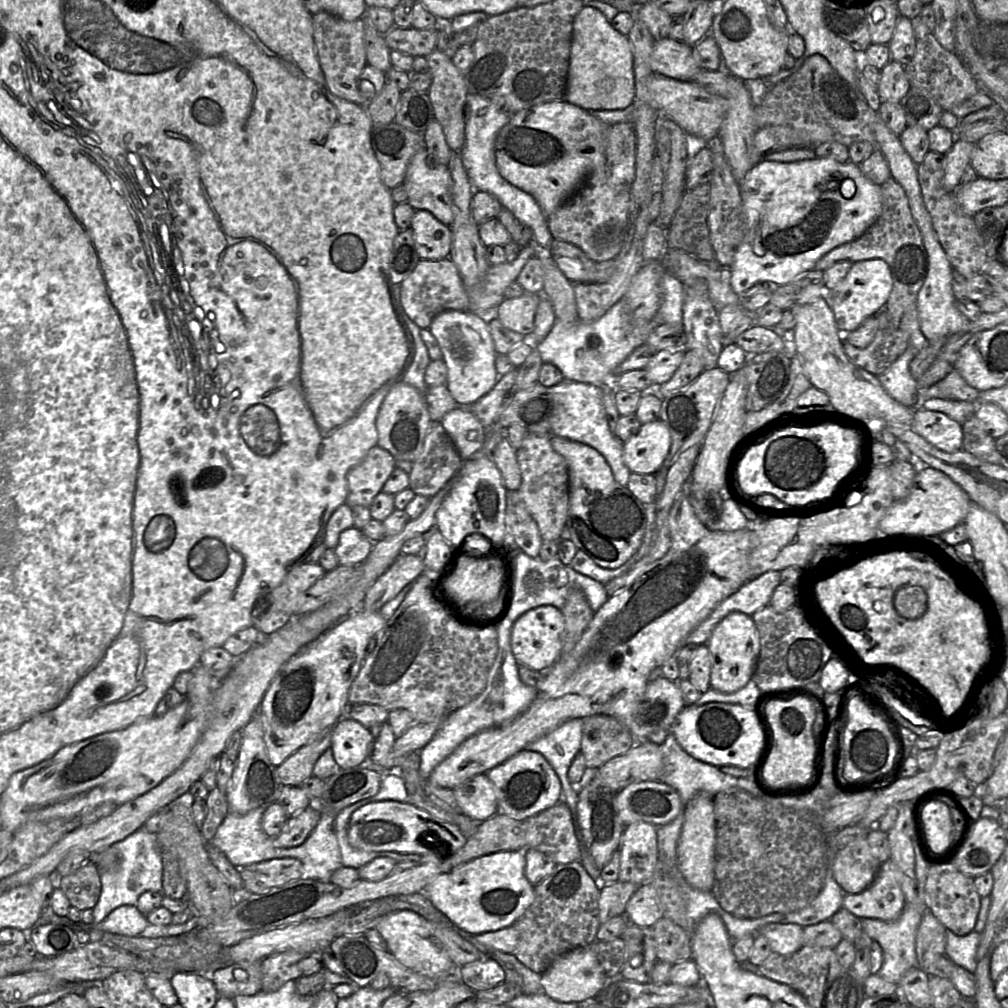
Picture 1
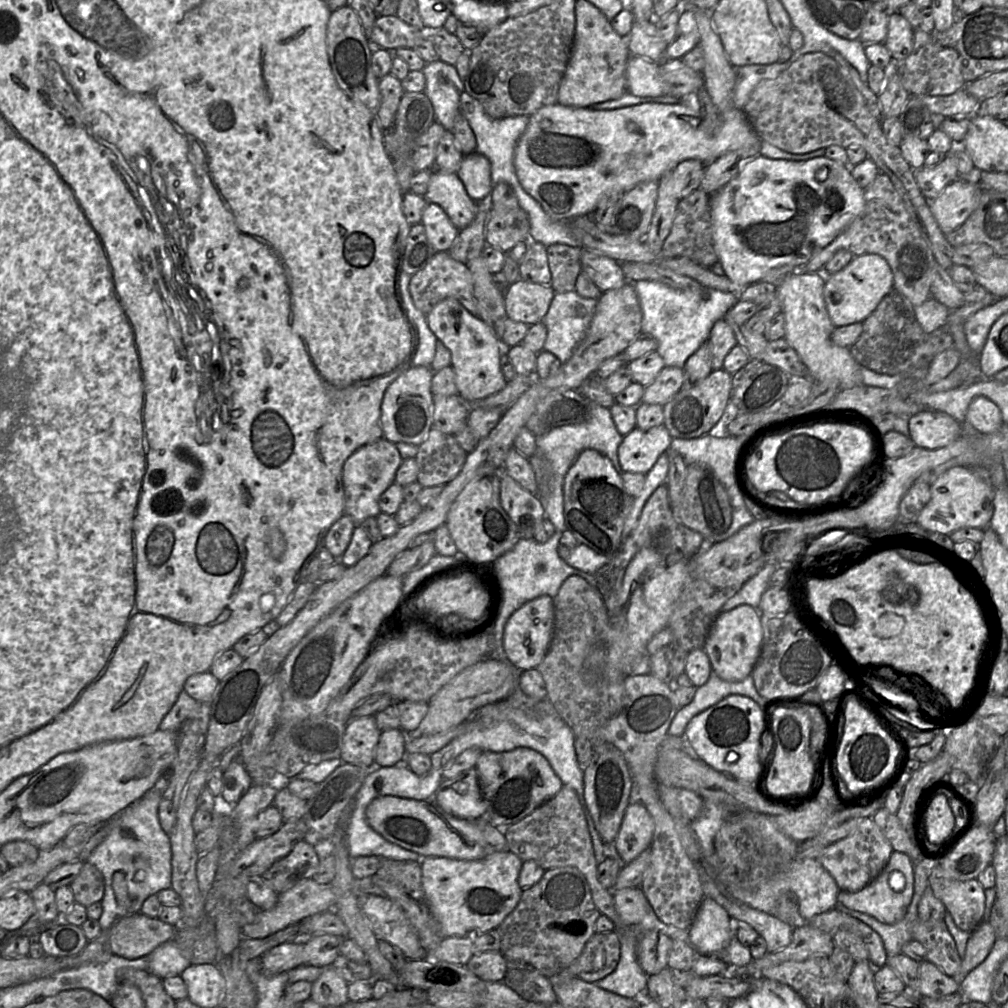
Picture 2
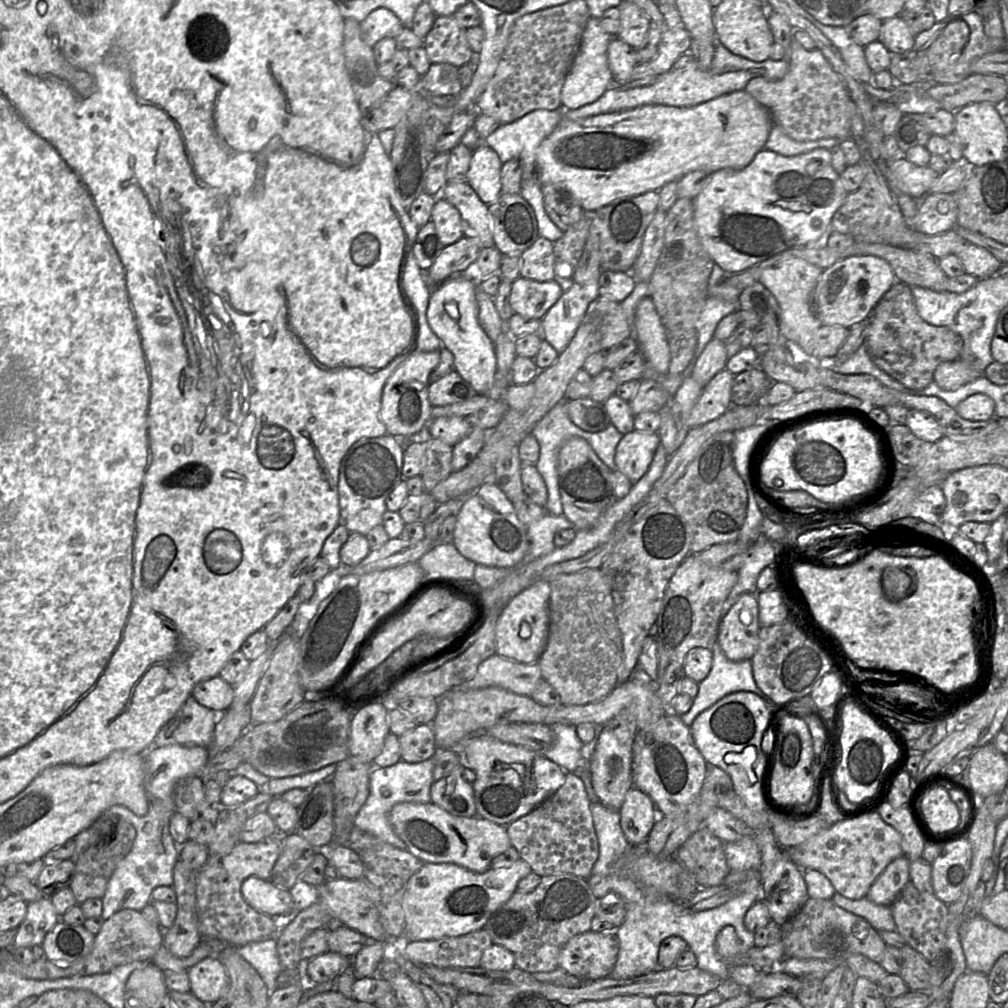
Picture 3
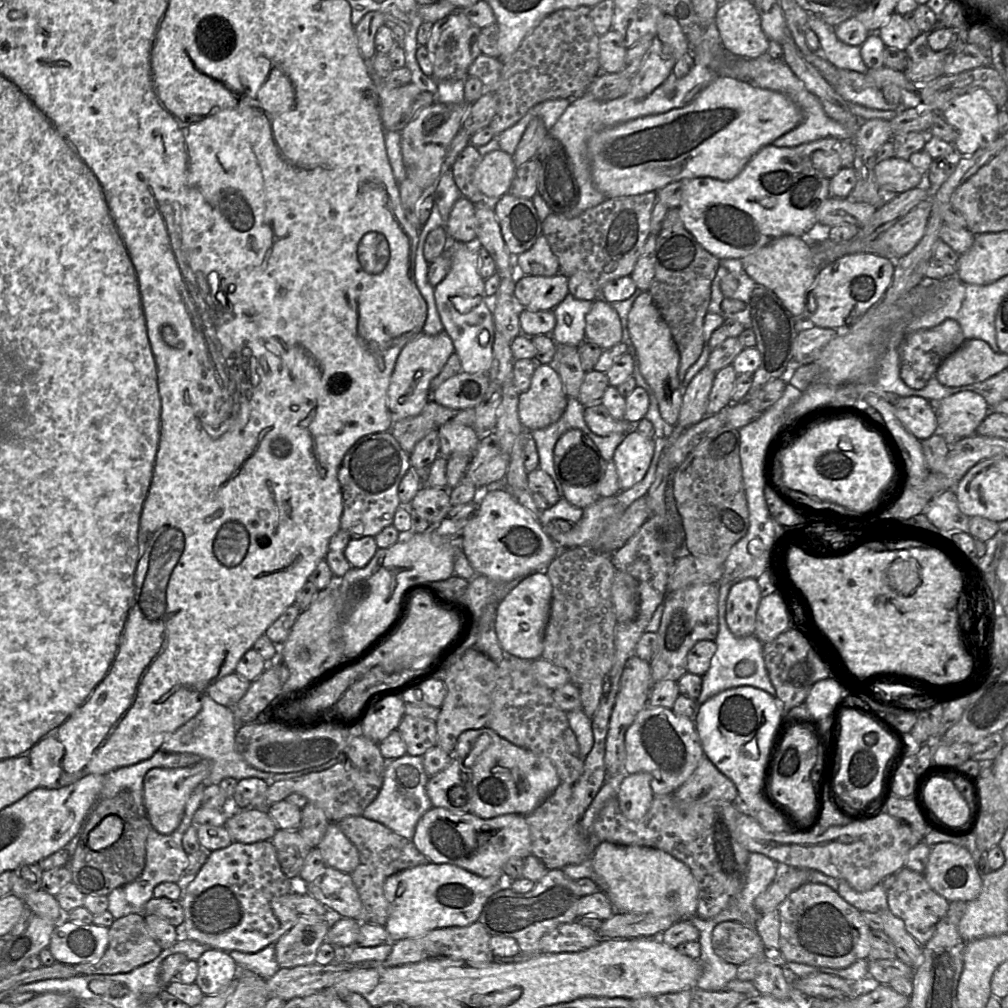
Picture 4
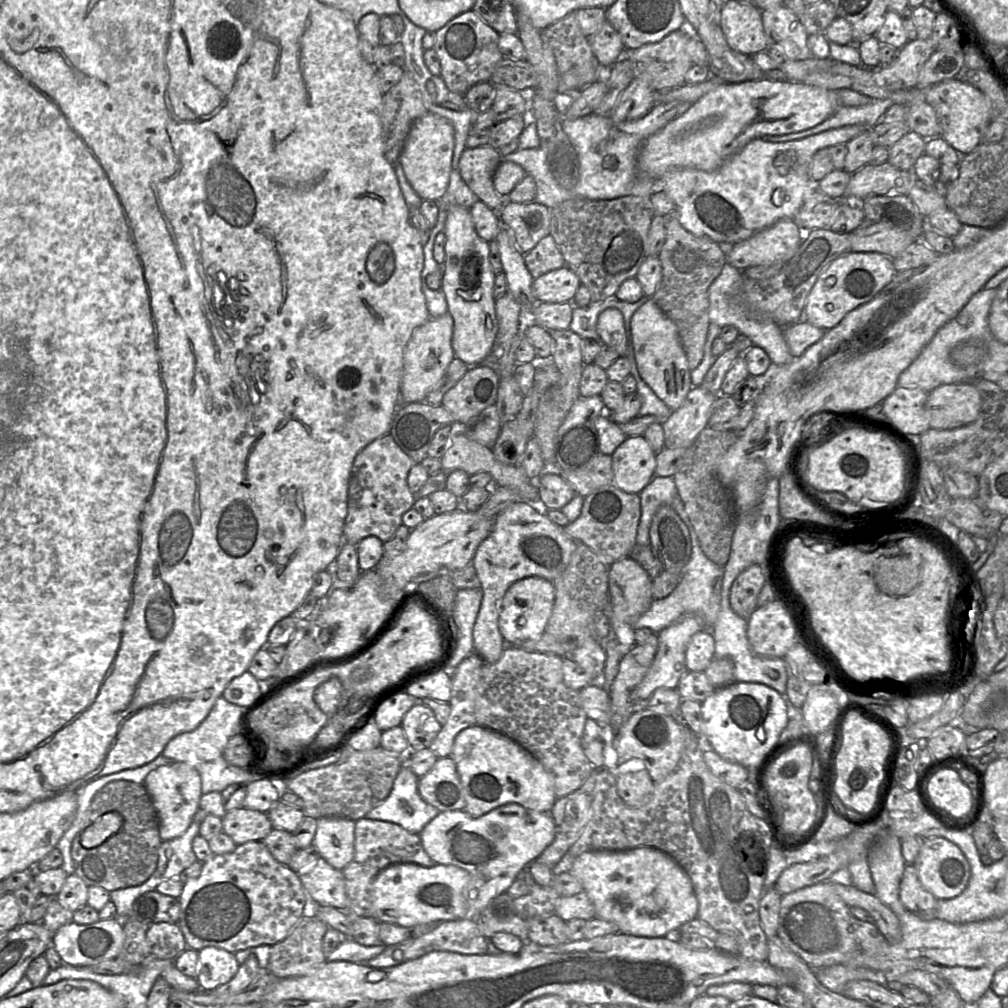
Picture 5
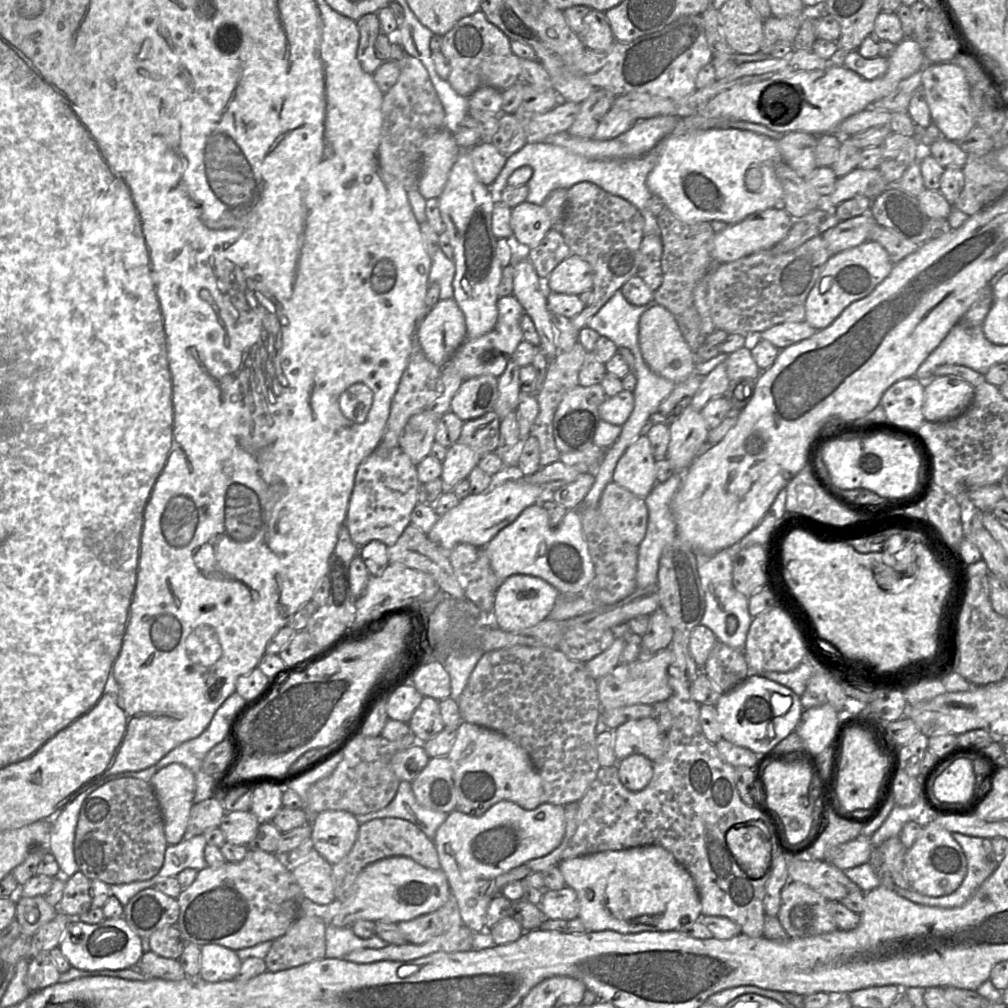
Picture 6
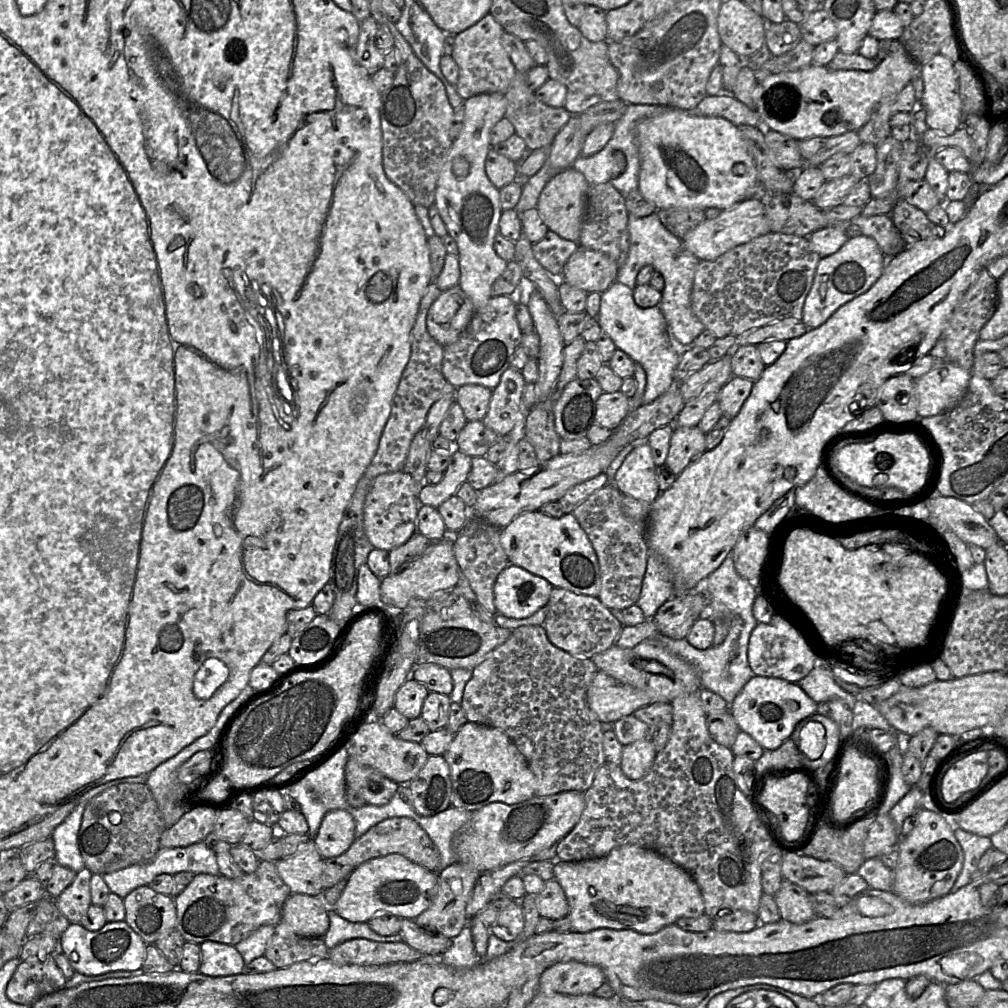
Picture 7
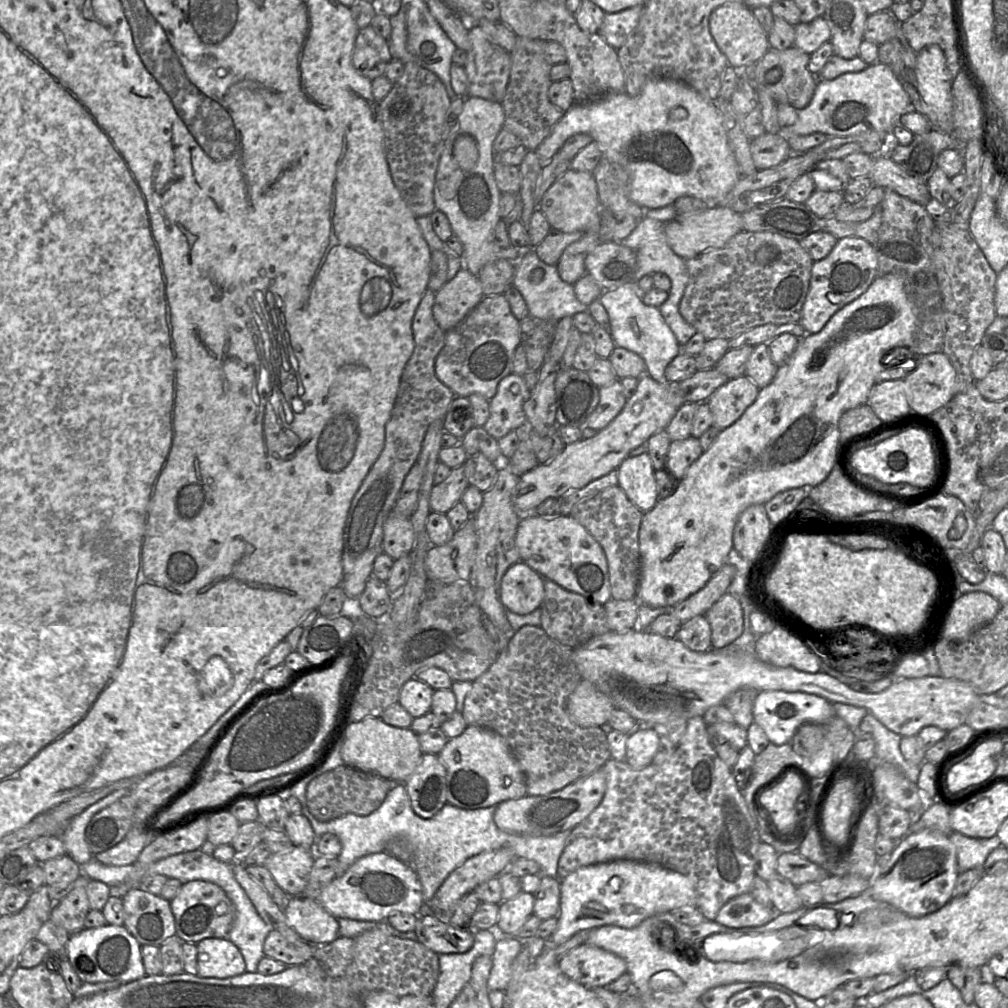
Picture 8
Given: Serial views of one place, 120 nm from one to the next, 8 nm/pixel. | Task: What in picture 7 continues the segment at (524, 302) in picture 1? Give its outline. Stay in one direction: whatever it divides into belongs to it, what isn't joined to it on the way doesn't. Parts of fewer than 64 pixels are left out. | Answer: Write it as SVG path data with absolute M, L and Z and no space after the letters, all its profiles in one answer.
M578 247L566 261L559 278L588 293L602 293L616 281L618 271L616 262L605 253Z

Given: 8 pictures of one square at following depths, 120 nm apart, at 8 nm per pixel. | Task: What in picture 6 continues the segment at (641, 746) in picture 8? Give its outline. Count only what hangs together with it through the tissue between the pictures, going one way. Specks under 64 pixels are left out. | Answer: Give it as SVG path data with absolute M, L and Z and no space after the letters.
M640 754L618 761L617 769L621 783L632 792L643 790L653 776L653 762Z

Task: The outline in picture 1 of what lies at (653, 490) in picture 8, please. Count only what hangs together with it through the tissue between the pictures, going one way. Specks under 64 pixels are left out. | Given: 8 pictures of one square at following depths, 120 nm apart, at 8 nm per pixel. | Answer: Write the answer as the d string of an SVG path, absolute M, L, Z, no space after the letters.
M659 419L642 424L638 432L623 443L623 460L631 473L655 474L663 466L671 446L667 426Z

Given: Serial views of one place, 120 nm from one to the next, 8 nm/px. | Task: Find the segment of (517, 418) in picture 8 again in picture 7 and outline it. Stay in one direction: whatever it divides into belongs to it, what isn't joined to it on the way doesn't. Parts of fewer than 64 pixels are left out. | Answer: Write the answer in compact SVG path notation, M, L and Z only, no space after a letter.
M509 367L492 390L489 408L482 422L500 437L522 436L518 430L527 413L522 402L525 384L521 371Z

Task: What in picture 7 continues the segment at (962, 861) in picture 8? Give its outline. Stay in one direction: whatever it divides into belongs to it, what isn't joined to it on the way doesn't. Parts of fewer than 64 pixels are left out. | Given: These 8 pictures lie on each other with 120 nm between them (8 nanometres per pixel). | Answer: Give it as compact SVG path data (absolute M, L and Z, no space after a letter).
M954 826L954 836L963 851L963 866L949 893L955 893L973 880L978 862L986 850L992 847L988 836L980 836Z

